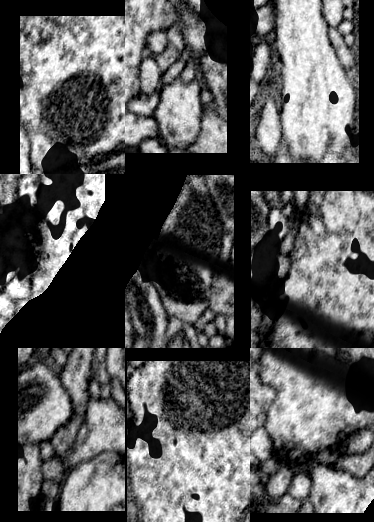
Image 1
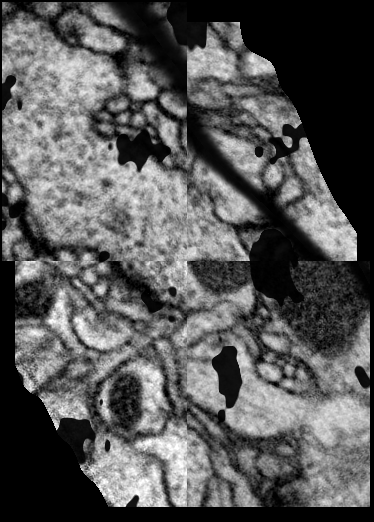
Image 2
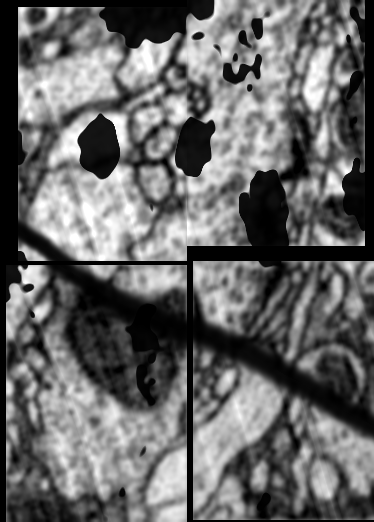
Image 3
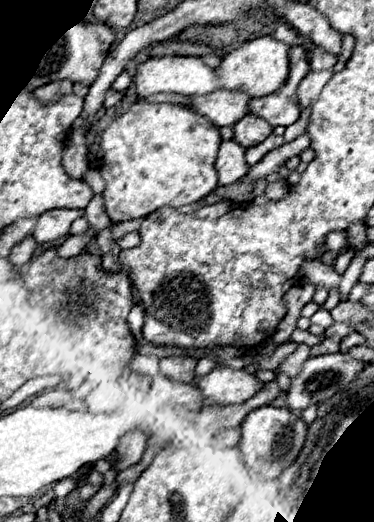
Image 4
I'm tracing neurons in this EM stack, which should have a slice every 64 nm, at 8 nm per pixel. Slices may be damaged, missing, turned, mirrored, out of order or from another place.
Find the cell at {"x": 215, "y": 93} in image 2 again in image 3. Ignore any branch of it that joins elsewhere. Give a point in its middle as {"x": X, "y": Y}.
{"x": 29, "y": 140}

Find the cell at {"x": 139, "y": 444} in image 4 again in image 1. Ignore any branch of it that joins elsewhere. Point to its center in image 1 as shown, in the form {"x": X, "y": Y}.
{"x": 263, "y": 20}

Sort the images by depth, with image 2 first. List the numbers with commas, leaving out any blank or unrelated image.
2, 3, 1, 4

